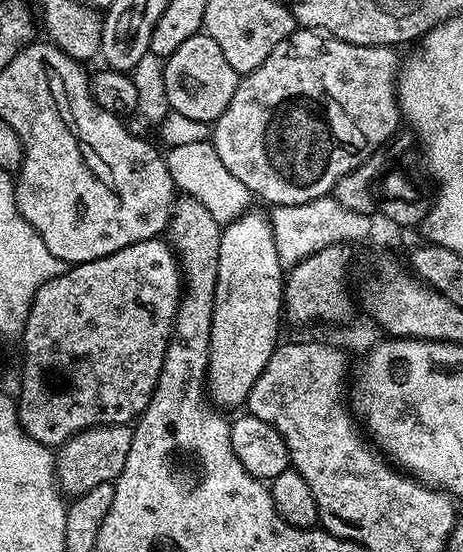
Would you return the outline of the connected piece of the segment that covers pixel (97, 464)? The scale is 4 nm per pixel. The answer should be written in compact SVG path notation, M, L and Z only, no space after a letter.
M96 425L93 429L75 433L55 453L57 483L61 486L62 494L75 498L91 491L91 487L99 487L99 483L116 481L123 467L127 467L132 438L133 430L129 425Z

